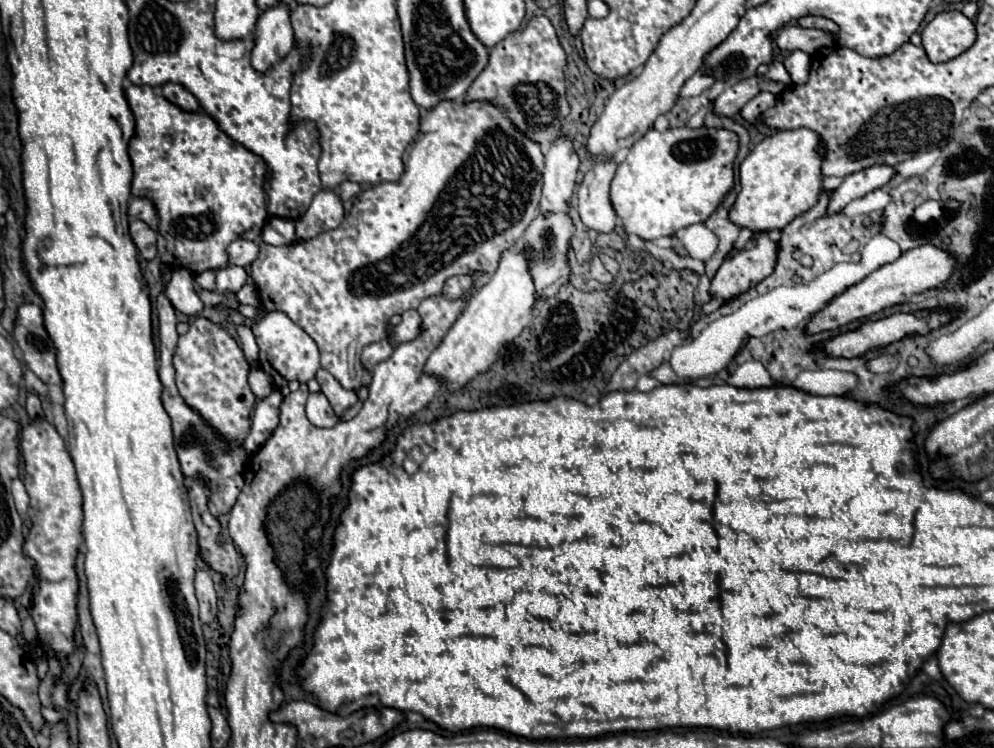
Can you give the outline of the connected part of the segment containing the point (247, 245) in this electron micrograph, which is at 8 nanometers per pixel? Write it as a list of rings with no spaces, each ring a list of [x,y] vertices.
[[[238,239],[228,247],[228,257],[232,265],[240,265],[240,267],[248,267],[252,263],[252,259],[256,259],[258,255],[258,245],[254,241],[248,239]]]

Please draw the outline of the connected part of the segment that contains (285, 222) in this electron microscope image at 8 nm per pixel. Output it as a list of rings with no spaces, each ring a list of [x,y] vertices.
[[[268,219],[262,229],[262,239],[270,245],[294,243],[294,223],[290,219]]]

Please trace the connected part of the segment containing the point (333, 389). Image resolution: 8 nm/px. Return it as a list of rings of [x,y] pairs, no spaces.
[[[318,369],[316,371],[316,377],[314,377],[320,387],[322,387],[322,393],[328,397],[332,409],[336,411],[336,415],[342,415],[344,411],[348,411],[356,401],[356,393],[354,391],[346,391],[326,369]]]

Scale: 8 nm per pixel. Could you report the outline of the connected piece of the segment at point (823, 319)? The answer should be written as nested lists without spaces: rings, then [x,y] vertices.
[[[922,245],[916,249],[904,251],[896,261],[878,267],[862,281],[848,287],[844,293],[830,299],[818,313],[812,315],[812,319],[804,327],[804,333],[812,335],[812,333],[820,333],[820,331],[832,331],[832,329],[838,329],[852,321],[880,313],[886,307],[906,303],[912,295],[940,287],[942,283],[946,283],[950,279],[950,275],[952,275],[952,259],[948,259],[948,255],[944,255],[944,251],[940,251],[938,247]]]

